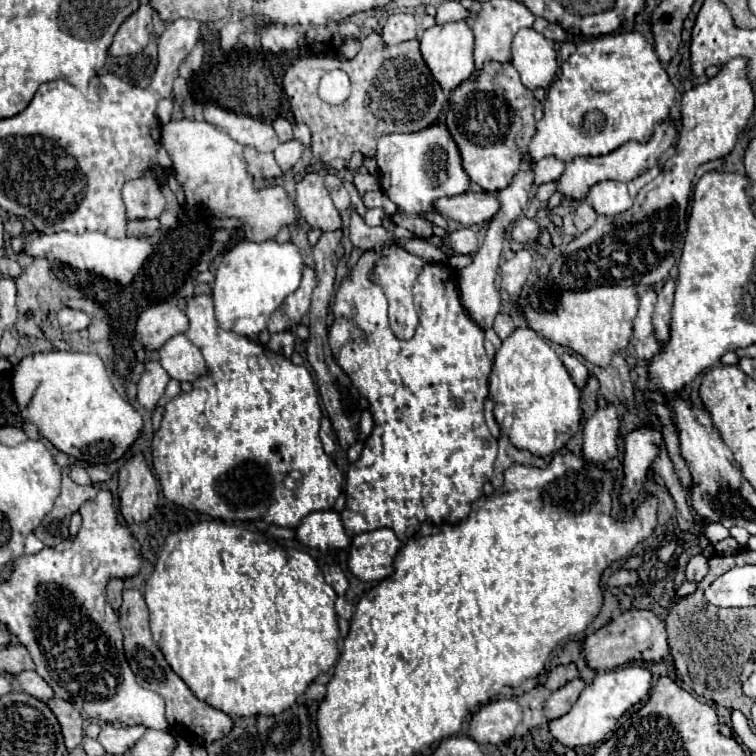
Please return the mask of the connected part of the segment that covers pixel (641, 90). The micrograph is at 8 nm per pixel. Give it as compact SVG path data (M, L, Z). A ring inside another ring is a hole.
M638 31L614 33L582 41L568 61L562 63L558 77L548 89L544 101L544 117L538 123L538 131L528 145L530 159L536 163L542 157L554 155L562 161L572 161L582 155L608 155L626 141L646 143L656 123L668 117L674 103L674 85L668 79L652 43Z

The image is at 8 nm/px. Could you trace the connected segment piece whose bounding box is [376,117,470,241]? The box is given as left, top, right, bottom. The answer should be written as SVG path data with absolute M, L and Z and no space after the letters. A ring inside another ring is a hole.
M440 117L432 125L416 131L416 133L390 133L382 135L378 139L378 149L376 149L376 161L378 161L378 179L382 193L396 203L400 209L398 213L392 215L392 221L404 229L408 229L412 235L418 239L426 241L434 235L434 223L424 219L420 213L430 213L436 211L434 205L440 197L452 197L452 195L462 195L470 189L470 179L462 167L462 157L458 151L458 145L454 143L446 119ZM428 147L444 147L448 151L448 179L444 183L428 183L428 175L424 171L424 159L428 157Z

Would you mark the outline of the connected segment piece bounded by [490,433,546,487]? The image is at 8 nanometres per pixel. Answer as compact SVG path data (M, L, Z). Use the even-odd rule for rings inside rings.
M500 435L498 439L498 457L496 457L496 463L494 463L494 473L490 477L490 483L494 487L500 487L502 485L502 473L506 467L510 467L512 463L520 463L520 465L530 465L530 467L540 467L544 469L546 463L542 457L536 457L532 455L530 451L522 451L518 447L514 447L508 439L508 435Z

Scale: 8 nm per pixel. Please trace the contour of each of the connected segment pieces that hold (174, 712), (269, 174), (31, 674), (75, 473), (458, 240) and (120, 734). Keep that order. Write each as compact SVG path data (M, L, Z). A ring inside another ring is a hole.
M124 589L122 605L118 609L118 617L120 617L120 627L122 627L122 633L124 633L124 651L126 651L128 663L130 663L130 667L132 667L132 671L134 671L134 675L136 675L136 679L142 687L148 687L148 689L160 693L166 699L166 719L168 719L170 727L182 739L186 739L190 745L200 745L200 747L206 747L206 745L226 737L232 731L232 725L234 725L232 717L226 715L224 711L214 709L208 703L200 701L186 687L186 683L172 671L172 667L164 659L158 645L152 641L150 627L148 627L148 607L146 607L140 591Z
M244 147L244 159L246 159L246 169L252 175L252 179L284 177L284 173L276 165L272 153L260 153L254 147Z
M22 671L20 675L16 675L16 679L18 679L22 691L26 691L28 695L32 695L44 703L54 697L54 691L50 689L50 685L36 671Z
M72 467L70 469L70 479L72 481L76 481L78 485L92 485L92 481L90 481L90 477L88 477L88 473L86 473L86 469L84 467Z
M462 227L458 231L452 231L450 233L450 245L460 255L474 255L478 251L476 233L470 227Z
M102 725L98 741L110 755L122 755L122 753L130 751L144 733L146 733L144 725L134 725L134 727Z

